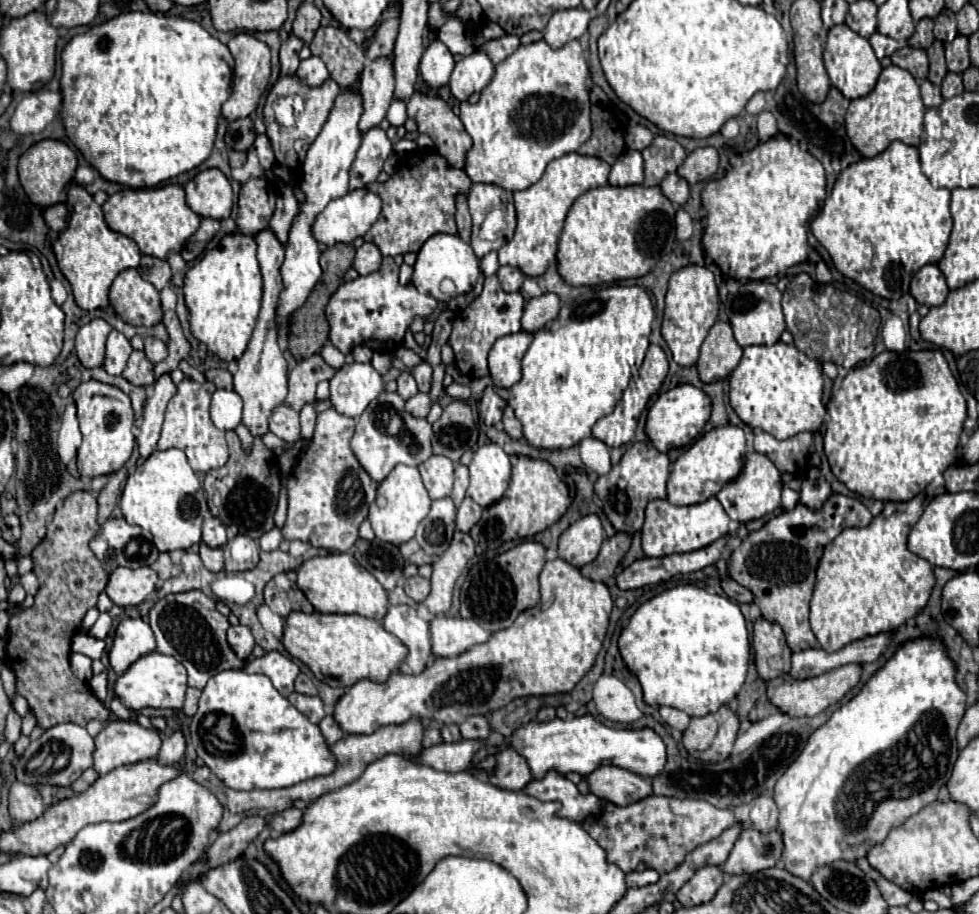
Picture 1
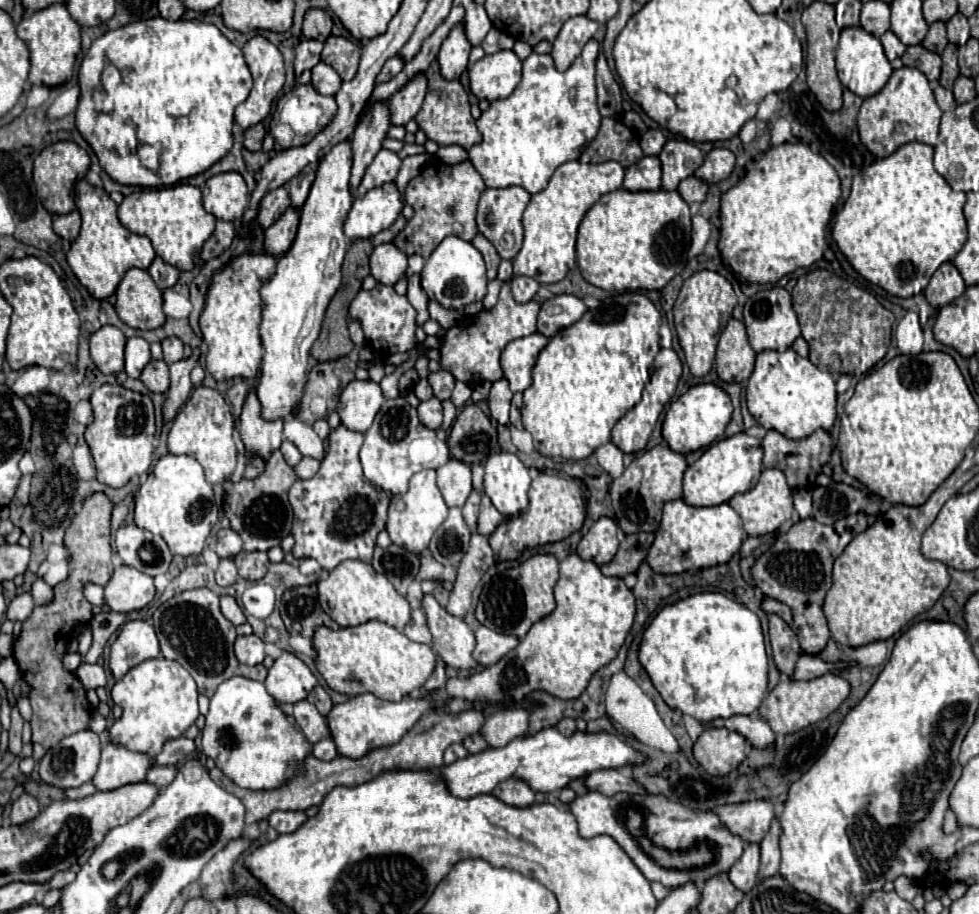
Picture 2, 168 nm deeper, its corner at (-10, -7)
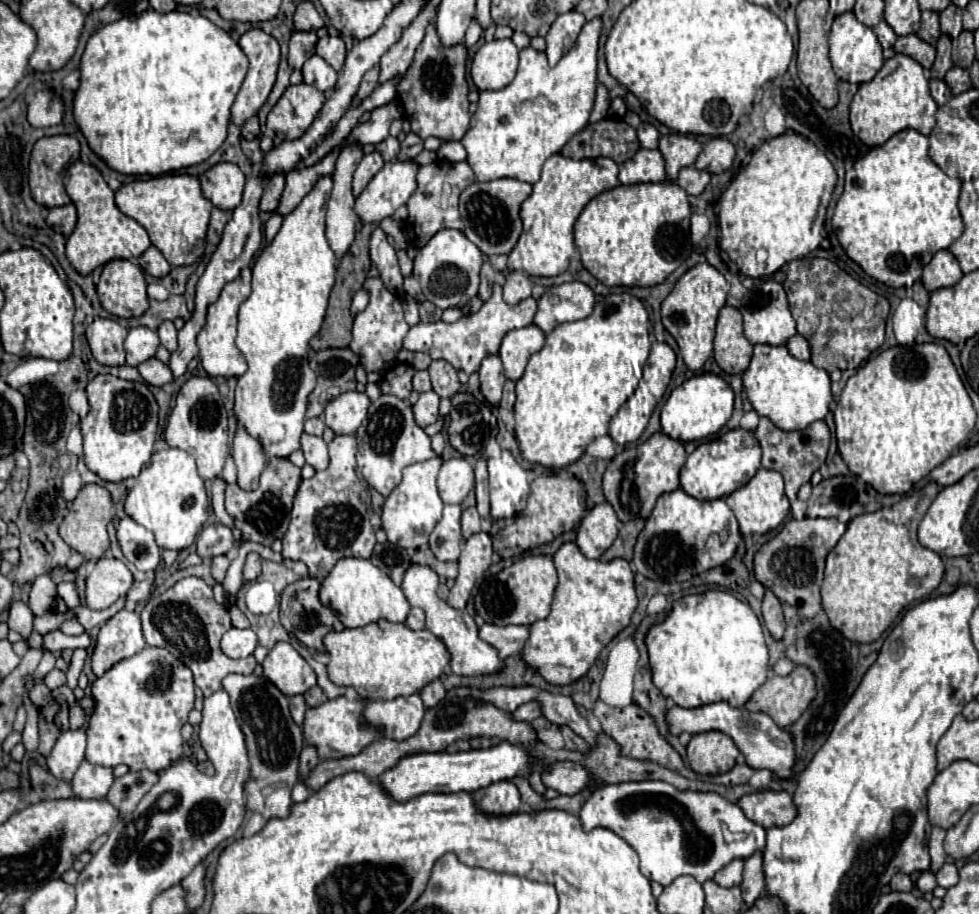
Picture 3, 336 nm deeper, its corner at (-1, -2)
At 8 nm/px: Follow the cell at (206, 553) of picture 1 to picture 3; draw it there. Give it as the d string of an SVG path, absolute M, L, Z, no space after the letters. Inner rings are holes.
M220 555L220 557L214 557L212 559L212 577L222 583L224 581L224 575L226 575L226 569L230 565L230 559L226 555Z

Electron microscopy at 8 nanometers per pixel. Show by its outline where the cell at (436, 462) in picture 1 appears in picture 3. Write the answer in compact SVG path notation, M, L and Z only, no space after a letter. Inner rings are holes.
M464 457L448 459L442 463L442 469L438 473L438 491L444 503L460 505L472 489L474 469Z

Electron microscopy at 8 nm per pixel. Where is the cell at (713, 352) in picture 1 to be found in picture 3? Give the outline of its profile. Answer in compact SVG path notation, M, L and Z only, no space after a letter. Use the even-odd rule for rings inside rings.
M722 307L716 325L714 359L730 375L744 373L752 359L752 343L744 337L742 315L736 307Z

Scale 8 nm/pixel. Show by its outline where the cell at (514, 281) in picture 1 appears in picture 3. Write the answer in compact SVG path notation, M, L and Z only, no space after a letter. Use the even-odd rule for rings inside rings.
M512 271L506 277L506 283L504 283L504 299L506 299L506 303L516 305L522 299L528 299L530 291L532 291L532 281L524 271Z

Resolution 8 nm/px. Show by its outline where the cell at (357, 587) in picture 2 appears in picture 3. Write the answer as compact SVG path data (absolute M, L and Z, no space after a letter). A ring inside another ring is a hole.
M340 559L330 575L322 581L320 601L338 613L338 619L344 627L364 627L368 623L386 619L392 623L404 623L410 613L410 603L404 597L402 589L392 583L392 579L374 567L368 559Z

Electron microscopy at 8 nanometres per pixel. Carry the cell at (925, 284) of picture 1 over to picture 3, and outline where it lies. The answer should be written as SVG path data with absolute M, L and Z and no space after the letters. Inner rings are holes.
M948 249L938 251L932 261L924 267L924 275L922 275L922 283L928 291L936 291L942 287L950 287L954 283L958 283L962 279L962 269L958 265L958 261L954 259L954 255Z

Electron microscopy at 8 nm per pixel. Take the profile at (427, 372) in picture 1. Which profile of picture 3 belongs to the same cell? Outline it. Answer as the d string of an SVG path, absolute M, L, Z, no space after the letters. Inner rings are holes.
M432 361L432 365L428 367L430 377L432 377L432 389L440 395L440 397L448 397L452 399L458 389L460 389L460 381L456 375L456 369L450 367L450 363L446 361Z

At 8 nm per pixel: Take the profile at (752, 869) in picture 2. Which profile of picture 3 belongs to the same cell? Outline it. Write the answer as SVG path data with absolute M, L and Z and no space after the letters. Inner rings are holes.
M740 859L732 861L730 865L722 867L716 875L714 875L714 883L718 883L720 887L734 887L734 885L740 885L742 883L742 869L744 869L744 863Z

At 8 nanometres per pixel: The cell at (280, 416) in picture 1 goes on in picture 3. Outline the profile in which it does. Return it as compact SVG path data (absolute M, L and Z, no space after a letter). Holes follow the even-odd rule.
M304 433L302 435L302 451L306 457L306 463L312 465L316 471L322 471L328 467L330 457L328 457L328 445L324 443L322 437L314 437Z

